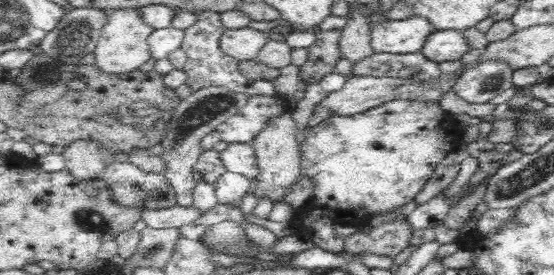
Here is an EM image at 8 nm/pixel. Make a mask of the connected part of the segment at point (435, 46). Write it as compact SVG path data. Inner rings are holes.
M437 30L432 32L424 46L422 53L434 62L458 62L470 50L466 37L457 30Z

